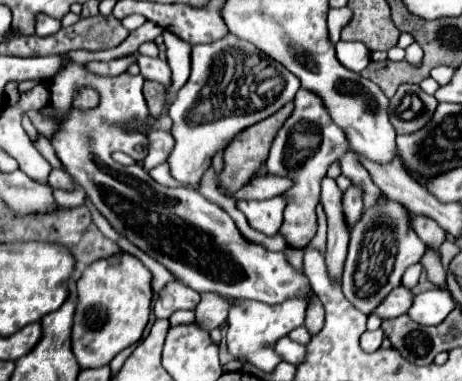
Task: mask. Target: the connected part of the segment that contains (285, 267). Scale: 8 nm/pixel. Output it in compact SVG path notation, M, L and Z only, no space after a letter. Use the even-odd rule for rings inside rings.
M67 62L51 79L51 106L67 114L65 120L57 122L59 132L53 136L53 148L67 174L85 190L97 210L119 234L159 260L177 280L189 284L189 288L267 304L281 304L289 298L303 298L311 304L313 290L307 276L293 268L283 252L269 252L257 244L249 244L223 208L209 202L197 190L161 186L143 168L127 168L111 158L115 150L129 156L147 154L145 134L127 132L141 126L149 116L141 88L141 74L131 76L123 72L119 76L99 76L75 62ZM81 86L91 86L99 92L101 102L97 108L89 112L71 108L73 96Z

